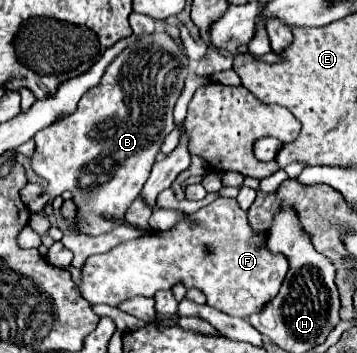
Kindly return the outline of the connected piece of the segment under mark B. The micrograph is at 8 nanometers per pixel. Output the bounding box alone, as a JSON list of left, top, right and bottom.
[31,32,189,236]

